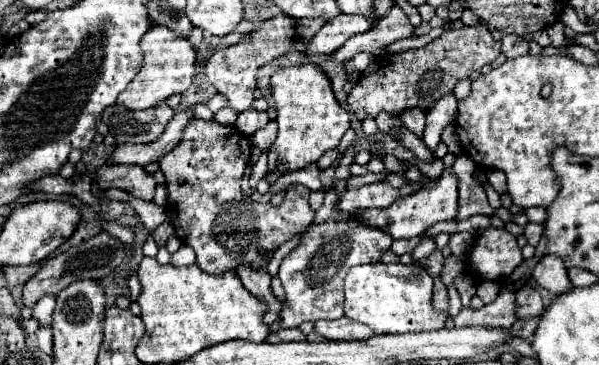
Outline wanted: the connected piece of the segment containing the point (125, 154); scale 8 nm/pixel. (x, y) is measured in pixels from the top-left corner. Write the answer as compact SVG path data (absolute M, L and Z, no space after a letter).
M192 109L186 111L176 111L176 115L170 119L166 131L152 143L146 145L116 145L114 151L108 155L108 163L122 165L122 163L134 163L134 165L148 165L154 161L160 161L162 155L172 151L172 147L182 139L182 129L190 121Z

